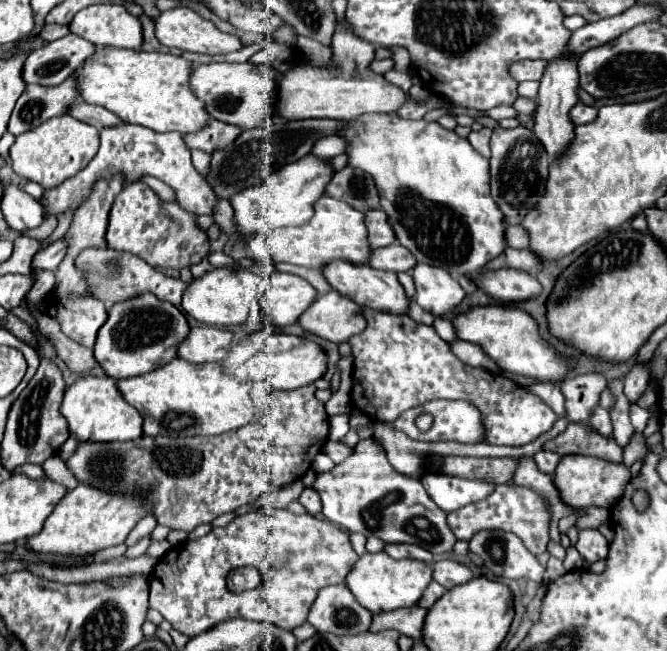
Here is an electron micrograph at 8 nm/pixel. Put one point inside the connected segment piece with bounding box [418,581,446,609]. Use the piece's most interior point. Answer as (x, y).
(435, 591)

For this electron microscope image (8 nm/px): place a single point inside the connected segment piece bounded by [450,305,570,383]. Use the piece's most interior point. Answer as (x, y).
(508, 335)

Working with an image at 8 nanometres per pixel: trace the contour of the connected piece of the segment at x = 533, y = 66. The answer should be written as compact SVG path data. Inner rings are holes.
M516 61L508 67L508 73L512 75L512 79L516 81L540 81L544 75L548 61Z

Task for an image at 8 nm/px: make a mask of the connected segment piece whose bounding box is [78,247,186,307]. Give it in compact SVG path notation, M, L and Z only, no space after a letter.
M108 247L104 251L82 251L82 259L78 259L78 267L82 271L86 271L86 279L88 279L92 295L96 299L102 299L108 305L114 305L114 303L120 303L122 299L130 299L134 295L142 295L142 293L150 291L150 293L158 295L162 301L170 301L172 305L180 307L182 293L186 289L186 283L182 283L180 279L166 277L158 269L154 269L148 263L144 263L142 259L138 259L136 255L122 255Z

